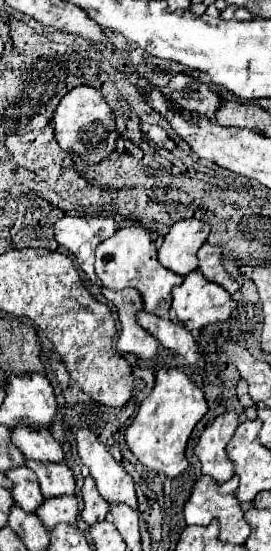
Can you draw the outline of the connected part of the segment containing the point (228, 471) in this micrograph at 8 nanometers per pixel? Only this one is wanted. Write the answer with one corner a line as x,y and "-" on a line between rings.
234,410
220,414
214,424
202,432
194,448
202,462
202,474
212,476
216,482
226,482
234,474
234,462
228,458
226,446
238,424
238,414

